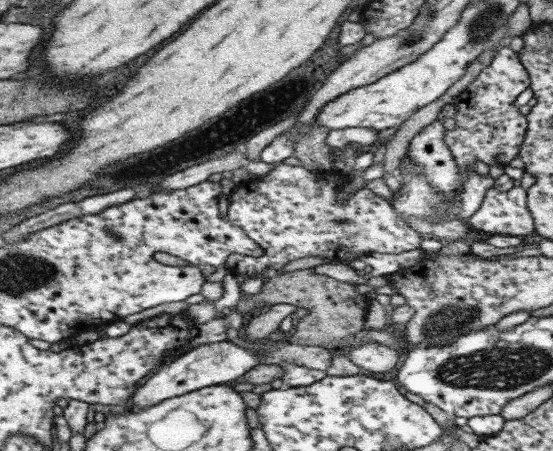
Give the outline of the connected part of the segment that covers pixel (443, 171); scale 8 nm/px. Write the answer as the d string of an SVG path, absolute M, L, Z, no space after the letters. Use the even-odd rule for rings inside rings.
M445 104L440 108L436 118L423 126L411 139L407 146L407 151L405 156L409 156L409 160L423 168L423 174L427 176L427 183L430 187L436 189L436 193L444 194L444 197L448 201L454 201L456 197L454 196L454 190L459 184L459 172L457 171L456 163L452 158L449 148L444 144L443 134L445 128L442 124L442 119L453 118L456 114L455 107L452 104Z

